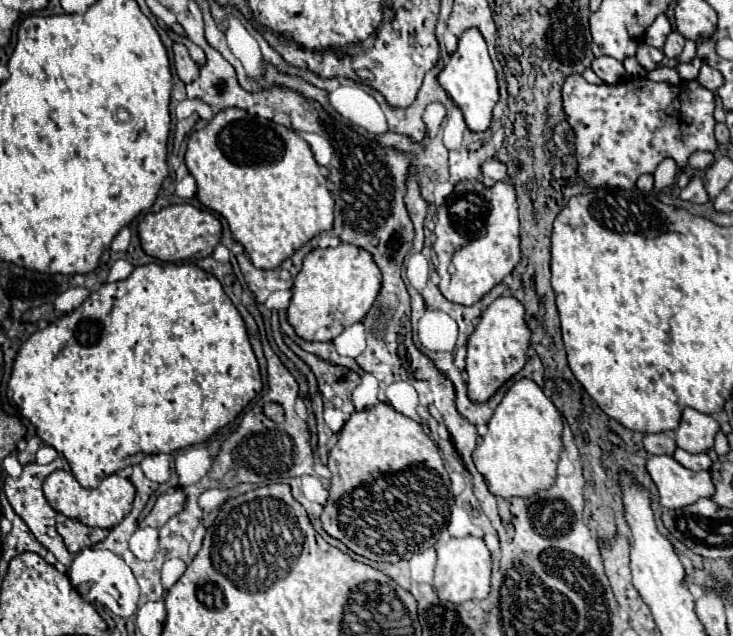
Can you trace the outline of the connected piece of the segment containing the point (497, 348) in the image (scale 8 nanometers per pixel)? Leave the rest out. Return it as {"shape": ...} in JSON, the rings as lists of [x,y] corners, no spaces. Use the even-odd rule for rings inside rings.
{"shape":[[[498,297],[480,317],[474,333],[468,337],[466,375],[468,397],[472,403],[486,403],[508,379],[512,379],[526,363],[530,329],[524,321],[524,307],[514,297]]]}

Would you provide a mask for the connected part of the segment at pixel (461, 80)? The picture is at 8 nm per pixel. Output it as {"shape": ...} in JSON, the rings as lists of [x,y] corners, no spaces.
{"shape":[[[476,27],[466,29],[460,35],[458,49],[448,57],[446,65],[438,75],[438,81],[446,89],[446,93],[450,93],[454,103],[462,109],[468,127],[472,131],[486,131],[492,119],[492,107],[498,101],[498,83],[492,59],[486,49],[486,41]]]}

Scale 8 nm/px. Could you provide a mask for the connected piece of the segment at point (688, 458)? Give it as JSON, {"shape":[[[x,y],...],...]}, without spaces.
{"shape":[[[676,449],[672,457],[674,457],[680,465],[684,465],[686,469],[690,469],[690,471],[710,469],[710,465],[712,465],[712,461],[710,461],[710,457],[708,457],[706,453],[696,453],[696,455],[692,455],[692,453],[686,453],[684,449]]]}

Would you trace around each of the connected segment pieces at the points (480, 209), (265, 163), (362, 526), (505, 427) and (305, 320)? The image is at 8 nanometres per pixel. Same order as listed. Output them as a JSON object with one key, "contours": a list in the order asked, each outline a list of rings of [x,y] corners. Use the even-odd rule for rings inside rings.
{"contours":[[[[460,181],[456,183],[452,195],[446,203],[438,209],[438,223],[436,223],[436,245],[434,251],[438,255],[436,271],[440,275],[440,293],[458,305],[474,305],[482,299],[492,287],[496,287],[520,261],[520,225],[518,225],[518,203],[514,195],[514,187],[498,181],[492,187],[484,187],[480,181]],[[458,231],[482,231],[478,237],[472,237],[466,245],[458,245]],[[448,265],[454,265],[454,271],[448,271]]],[[[224,109],[204,129],[190,135],[184,161],[196,179],[198,201],[228,221],[234,241],[244,247],[258,269],[276,269],[314,235],[332,229],[334,199],[326,187],[322,167],[316,163],[310,145],[296,131],[276,121],[250,115],[242,109]]],[[[378,403],[374,409],[352,413],[338,443],[328,453],[328,469],[332,471],[332,479],[330,497],[320,517],[322,529],[356,555],[378,563],[398,563],[406,555],[434,547],[448,527],[454,495],[440,451],[436,443],[422,433],[422,423],[400,415],[388,403]]],[[[516,381],[488,421],[488,433],[474,449],[472,459],[476,469],[486,479],[494,497],[532,497],[538,491],[552,487],[556,465],[562,451],[562,417],[542,389],[530,381]]],[[[340,243],[334,249],[314,249],[304,257],[304,265],[294,279],[292,299],[288,307],[288,323],[296,329],[296,333],[304,341],[332,341],[334,333],[352,323],[362,321],[362,317],[370,311],[378,291],[380,291],[380,269],[374,265],[374,259],[364,249],[346,243]]]]}

